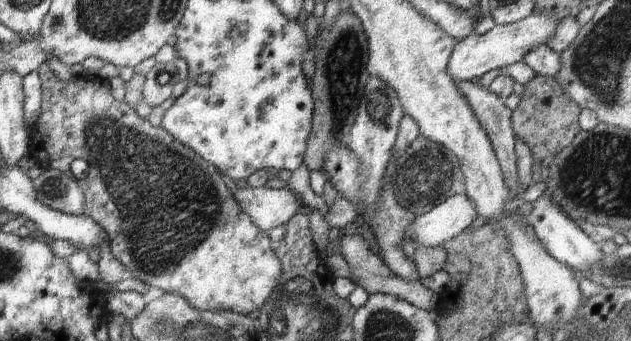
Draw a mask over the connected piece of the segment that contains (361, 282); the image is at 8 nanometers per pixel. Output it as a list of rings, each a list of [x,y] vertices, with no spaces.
[[[361,235],[341,236],[337,238],[337,243],[340,246],[340,253],[345,258],[350,269],[349,279],[354,281],[357,286],[365,289],[368,294],[382,293],[401,298],[412,303],[415,307],[423,308],[434,314],[435,307],[437,307],[437,303],[441,300],[442,296],[423,287],[418,280],[408,282],[391,273],[391,270],[383,263],[383,260],[377,256],[377,253],[372,253],[371,250],[369,250],[367,242]]]

